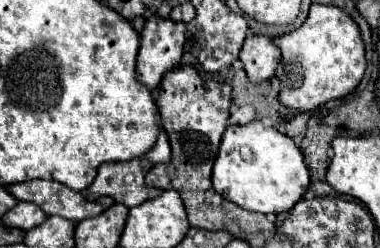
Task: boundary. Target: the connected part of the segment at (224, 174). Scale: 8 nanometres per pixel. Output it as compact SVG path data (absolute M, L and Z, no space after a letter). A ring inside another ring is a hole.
M260 120L242 126L228 126L212 168L212 186L224 198L246 210L262 214L288 212L308 190L310 176L302 152L294 146L292 138L266 128Z

